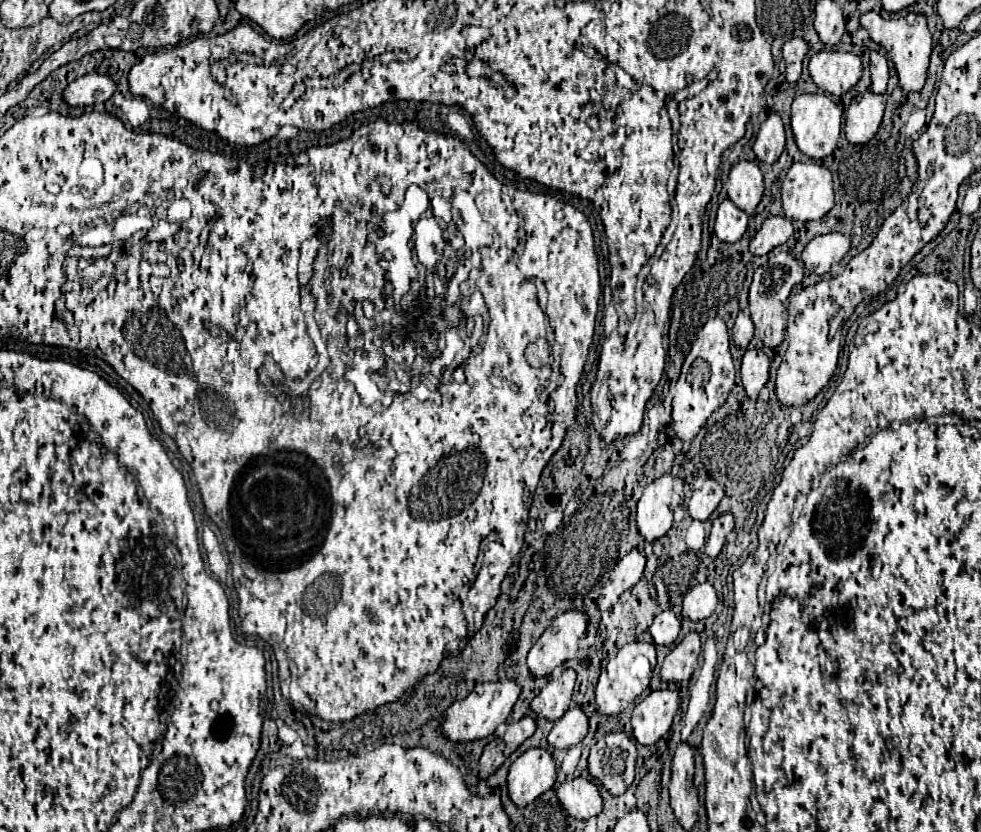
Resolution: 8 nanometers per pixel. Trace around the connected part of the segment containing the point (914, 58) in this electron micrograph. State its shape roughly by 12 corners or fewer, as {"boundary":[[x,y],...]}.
{"boundary":[[922,14],[860,24],[892,58],[904,92],[920,92],[932,54]]}

